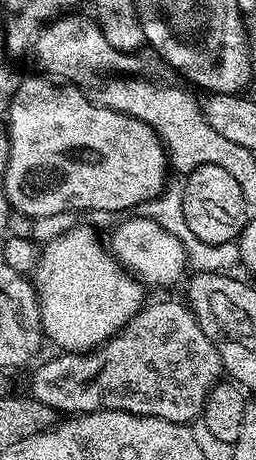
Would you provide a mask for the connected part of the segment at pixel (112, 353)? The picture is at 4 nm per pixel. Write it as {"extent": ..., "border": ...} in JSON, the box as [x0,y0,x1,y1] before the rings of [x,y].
{"extent":[28,301,223,424],"border":[[[184,301],[181,302],[157,302],[146,305],[138,312],[136,317],[131,319],[124,330],[115,335],[114,338],[107,339],[102,346],[98,346],[96,350],[88,351],[84,354],[74,354],[72,352],[61,352],[56,355],[50,362],[45,362],[33,374],[33,379],[29,382],[28,393],[35,400],[39,400],[43,404],[47,404],[65,416],[76,416],[79,414],[90,414],[96,410],[114,410],[115,412],[127,412],[128,414],[141,414],[144,418],[162,418],[168,422],[179,422],[182,424],[192,423],[192,418],[200,419],[205,409],[205,402],[209,399],[209,394],[217,387],[217,383],[222,381],[223,367],[221,365],[221,357],[215,348],[215,344],[211,340],[207,340],[207,332],[203,332],[203,328],[199,324],[199,320],[193,315],[193,311],[189,309]]]}

